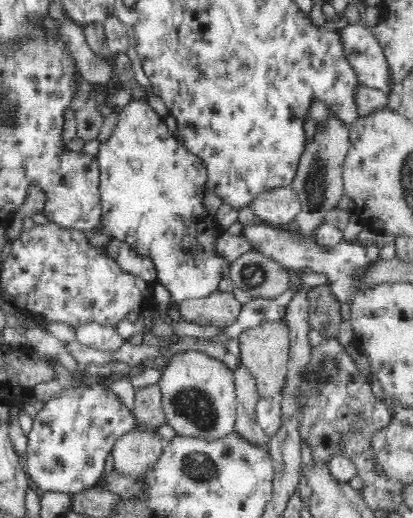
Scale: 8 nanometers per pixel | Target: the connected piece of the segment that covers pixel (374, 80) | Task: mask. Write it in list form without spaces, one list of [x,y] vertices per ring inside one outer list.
[[[363,25],[346,26],[344,36],[345,54],[359,76],[361,85],[371,89],[390,92],[393,71],[383,48],[373,33]]]

